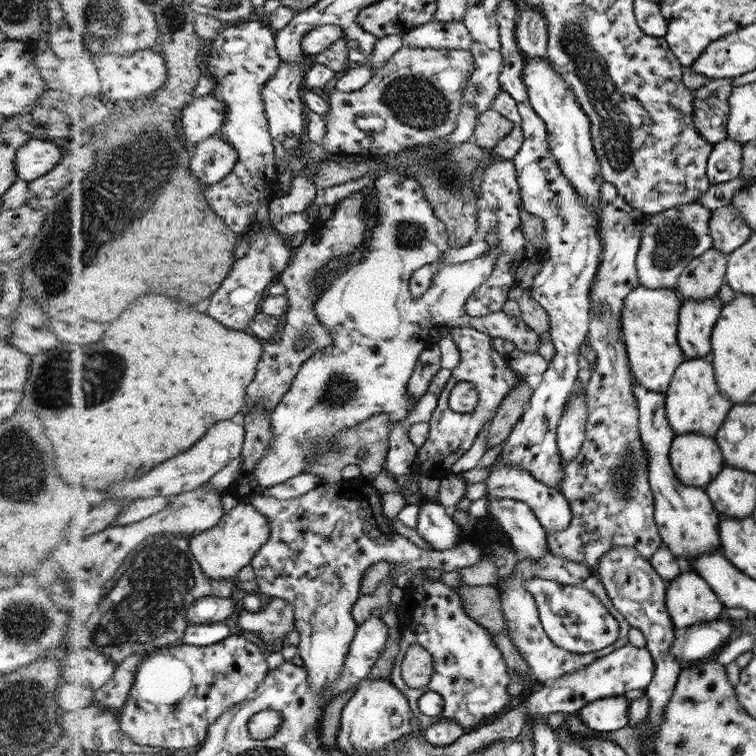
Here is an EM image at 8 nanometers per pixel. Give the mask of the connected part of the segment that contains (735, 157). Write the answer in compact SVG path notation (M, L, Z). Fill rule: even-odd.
M734 139L717 142L707 158L707 177L718 184L742 176L743 145Z

